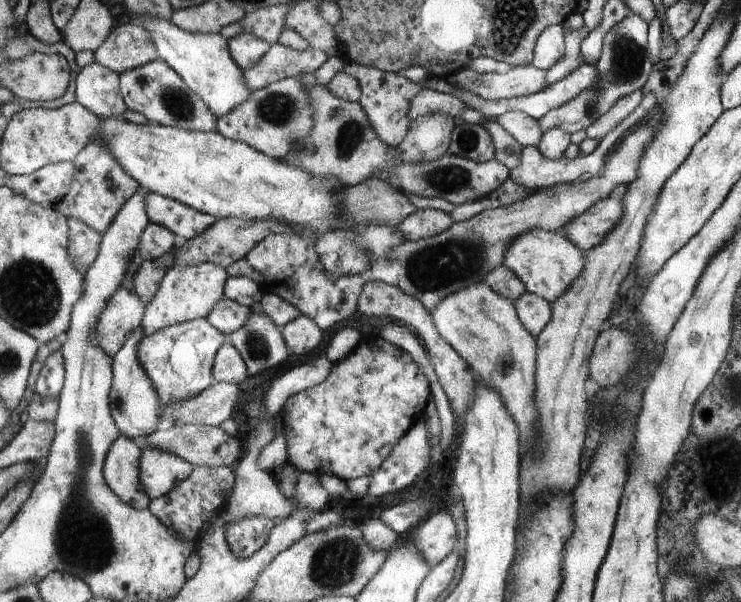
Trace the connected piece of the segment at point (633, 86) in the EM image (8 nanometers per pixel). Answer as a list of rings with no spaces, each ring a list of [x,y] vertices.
[[[629,12],[623,20],[609,28],[603,34],[599,60],[595,64],[597,70],[595,82],[586,91],[580,92],[565,104],[549,110],[541,120],[538,120],[541,132],[544,133],[550,128],[562,130],[565,134],[581,132],[589,128],[601,114],[605,114],[615,100],[635,90],[641,90],[650,75],[653,63],[647,52],[647,30],[647,22],[633,12]]]

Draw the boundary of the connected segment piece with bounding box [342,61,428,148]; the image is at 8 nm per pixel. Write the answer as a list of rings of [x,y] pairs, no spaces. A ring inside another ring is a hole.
[[[348,61],[342,72],[351,74],[359,82],[362,94],[359,98],[359,104],[362,104],[365,113],[368,114],[377,137],[390,147],[398,148],[406,140],[409,133],[411,120],[408,115],[412,99],[421,89],[428,86],[427,82],[418,84],[401,73],[389,73],[379,68]]]

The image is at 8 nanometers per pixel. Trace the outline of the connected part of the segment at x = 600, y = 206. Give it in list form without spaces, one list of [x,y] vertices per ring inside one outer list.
[[[618,186],[607,198],[591,204],[585,212],[581,212],[581,216],[565,222],[563,235],[582,253],[589,252],[597,244],[603,244],[605,234],[613,230],[621,216],[621,198],[624,192],[624,187]]]

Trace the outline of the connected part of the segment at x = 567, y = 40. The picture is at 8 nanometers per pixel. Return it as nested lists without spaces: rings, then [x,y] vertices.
[[[562,26],[561,30],[563,30],[563,56],[553,66],[544,70],[546,86],[565,78],[582,63],[580,44],[588,36],[588,30],[585,30],[585,26],[581,30],[571,30],[571,32]]]

